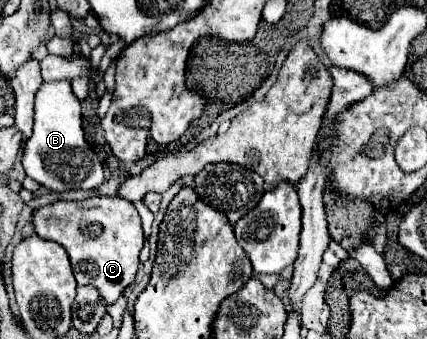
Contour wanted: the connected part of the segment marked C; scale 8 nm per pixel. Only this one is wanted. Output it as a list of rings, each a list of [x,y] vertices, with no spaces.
[[[94,196],[84,200],[60,200],[32,214],[34,232],[44,240],[54,240],[66,248],[78,284],[94,284],[108,304],[134,280],[138,254],[144,244],[140,214],[122,196]]]

